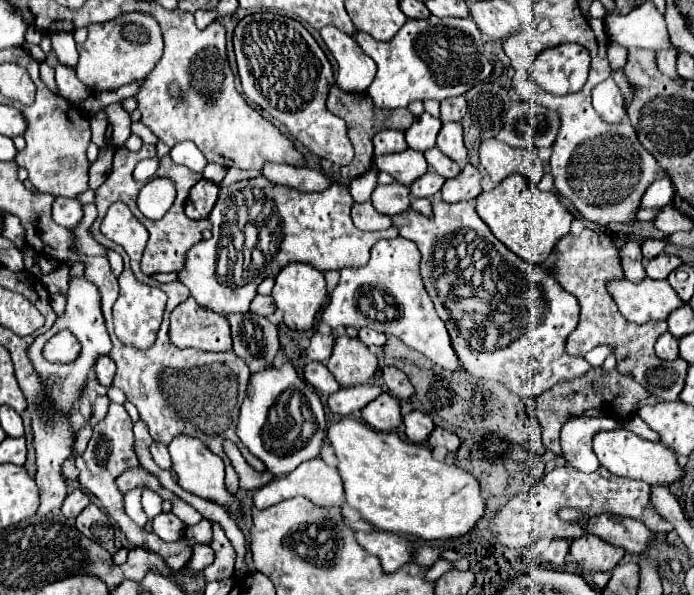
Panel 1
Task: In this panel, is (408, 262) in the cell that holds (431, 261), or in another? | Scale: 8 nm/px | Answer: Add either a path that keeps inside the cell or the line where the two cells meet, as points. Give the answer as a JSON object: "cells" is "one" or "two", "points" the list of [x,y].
{"cells":"two","points":[[400,236],[417,244],[418,252],[421,254],[420,276],[426,292],[429,294],[431,301],[433,301],[438,316]]}

